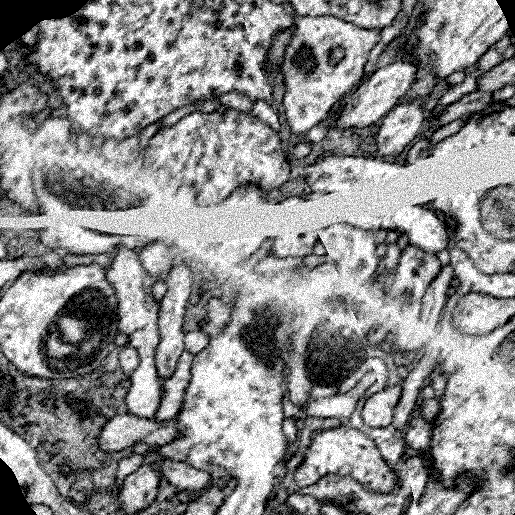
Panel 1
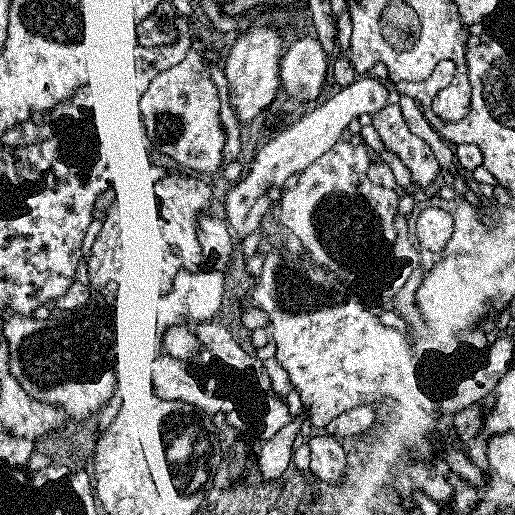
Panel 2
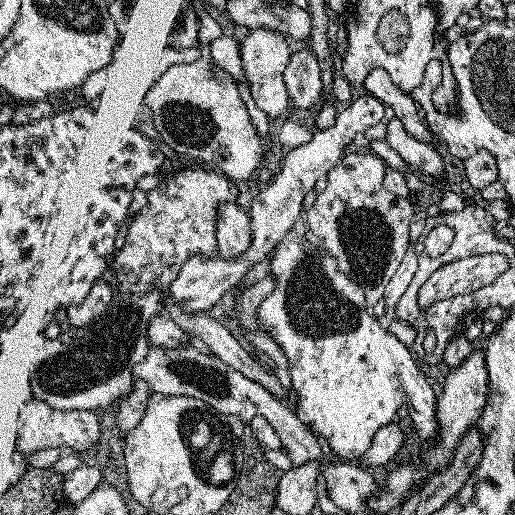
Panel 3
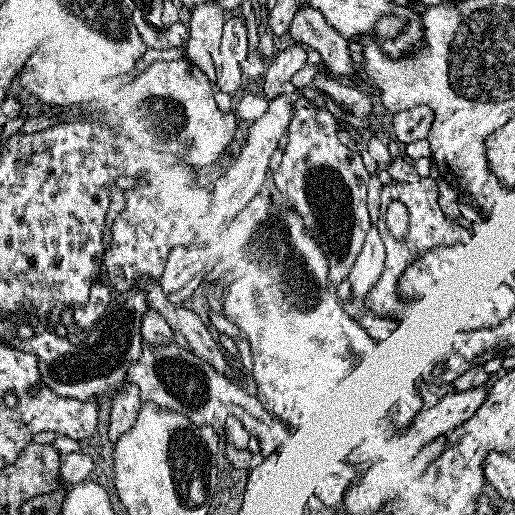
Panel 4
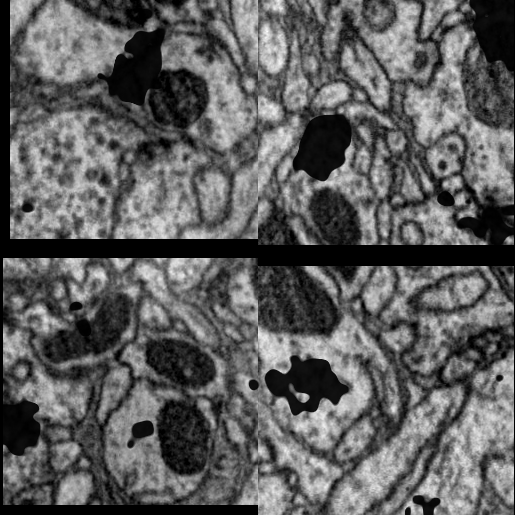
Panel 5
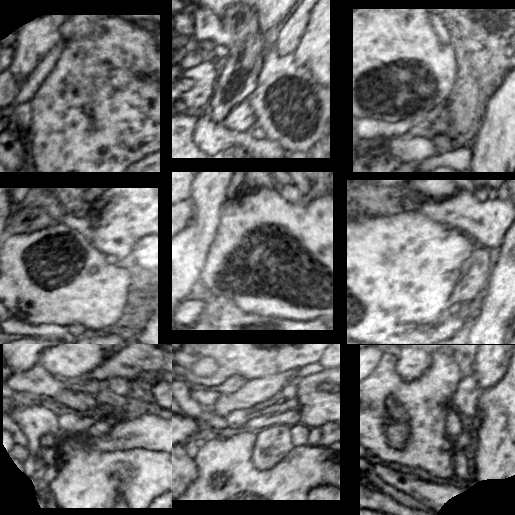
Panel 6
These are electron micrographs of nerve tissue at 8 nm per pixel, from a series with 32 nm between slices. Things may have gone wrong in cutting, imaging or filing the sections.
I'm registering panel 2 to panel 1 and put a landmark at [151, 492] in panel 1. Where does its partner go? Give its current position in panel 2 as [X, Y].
[338, 455]

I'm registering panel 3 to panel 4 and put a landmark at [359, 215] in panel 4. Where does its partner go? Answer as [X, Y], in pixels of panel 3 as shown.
[397, 247]

